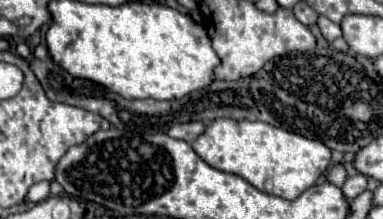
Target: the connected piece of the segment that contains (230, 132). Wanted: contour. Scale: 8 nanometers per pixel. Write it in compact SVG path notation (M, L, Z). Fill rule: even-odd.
M217 118L207 124L207 130L193 142L193 150L213 168L237 174L253 184L257 190L295 200L301 192L311 188L331 164L331 150L311 138L287 132L267 122Z

